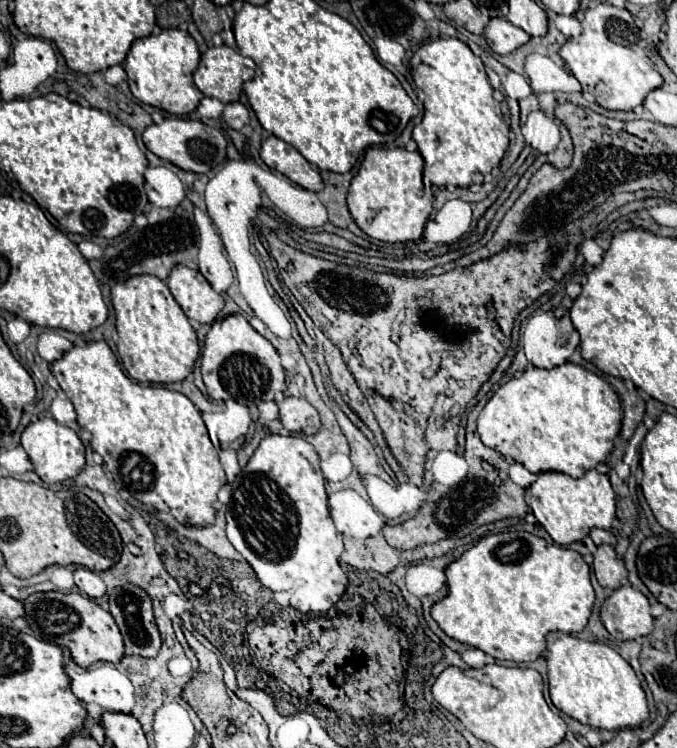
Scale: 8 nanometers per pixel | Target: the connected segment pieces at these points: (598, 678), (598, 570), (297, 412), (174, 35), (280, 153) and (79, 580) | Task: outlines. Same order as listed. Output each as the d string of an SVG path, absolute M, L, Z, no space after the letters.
M549 632L543 656L549 668L547 678L551 702L563 714L601 730L639 726L649 718L641 682L637 680L633 668L607 644L581 640L563 632Z
M603 544L597 548L597 552L593 556L595 556L593 572L599 580L599 584L603 588L611 588L611 590L619 588L621 580L627 576L627 570L625 570L623 560L615 554L615 550L611 546Z
M283 398L277 402L279 420L291 432L317 434L321 430L321 420L317 410L303 398Z
M169 28L159 34L135 40L123 62L123 68L127 72L127 84L131 88L131 94L137 100L177 116L187 116L199 106L203 98L203 94L193 84L193 72L197 64L199 50L195 40L187 32Z
M269 136L261 146L261 160L275 172L285 174L291 182L319 192L323 190L323 178L317 168L313 168L297 148L283 142L277 136Z
M87 568L75 570L75 586L79 588L81 594L87 594L91 598L99 598L105 594L105 582L101 580L101 576Z

